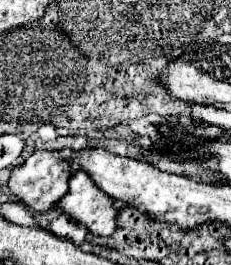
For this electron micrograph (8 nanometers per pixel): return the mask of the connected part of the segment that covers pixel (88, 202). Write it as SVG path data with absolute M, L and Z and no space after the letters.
M77 170L69 178L69 192L59 200L59 208L65 214L69 214L77 224L83 224L93 236L111 236L115 232L117 210L115 210L113 204L115 202L111 198L107 198L101 190L97 190L97 186L91 182L91 178L83 170Z

